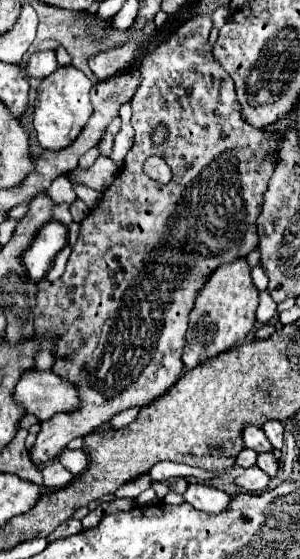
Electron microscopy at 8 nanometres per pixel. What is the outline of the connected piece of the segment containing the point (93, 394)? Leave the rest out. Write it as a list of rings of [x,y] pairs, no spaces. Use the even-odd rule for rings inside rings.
[[[192,16],[143,58],[143,80],[131,100],[135,142],[125,158],[125,166],[103,192],[101,202],[97,202],[81,222],[81,232],[65,274],[51,282],[47,290],[37,292],[35,332],[57,330],[55,334],[61,336],[57,342],[59,360],[53,372],[75,384],[81,404],[79,410],[71,414],[57,414],[41,422],[41,432],[29,450],[35,466],[51,462],[73,438],[93,432],[121,410],[149,404],[167,392],[183,372],[181,352],[185,346],[187,320],[201,286],[221,264],[245,258],[257,246],[255,220],[273,174],[273,162],[267,160],[261,166],[257,158],[261,150],[267,152],[269,148],[265,146],[265,134],[239,116],[233,80],[211,54],[211,26],[211,16]],[[159,124],[167,126],[169,140],[161,146],[153,146],[149,132]],[[149,156],[161,156],[171,168],[173,178],[167,184],[145,176],[143,162]]]

